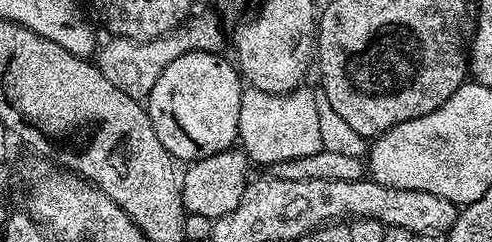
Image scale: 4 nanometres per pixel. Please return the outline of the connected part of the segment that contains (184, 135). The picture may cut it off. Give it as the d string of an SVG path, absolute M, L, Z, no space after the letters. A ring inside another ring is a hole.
M192 50L179 60L171 60L167 68L155 80L155 88L151 88L147 99L149 119L155 128L155 136L159 136L159 144L167 148L167 152L175 160L182 158L182 163L198 162L207 156L215 156L219 152L230 149L238 141L240 98L243 91L243 79L234 63L228 57L207 50Z

